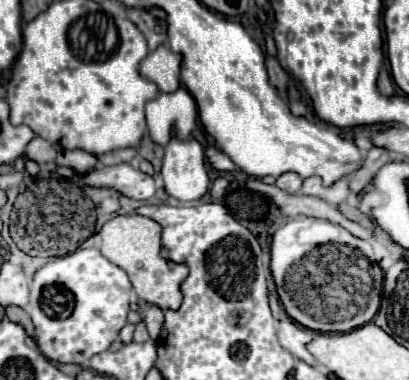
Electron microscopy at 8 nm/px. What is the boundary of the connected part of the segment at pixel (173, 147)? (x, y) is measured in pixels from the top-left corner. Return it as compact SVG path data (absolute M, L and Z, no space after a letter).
M173 137L165 147L161 177L165 193L177 201L197 201L209 191L209 175L205 169L203 147L191 141Z

